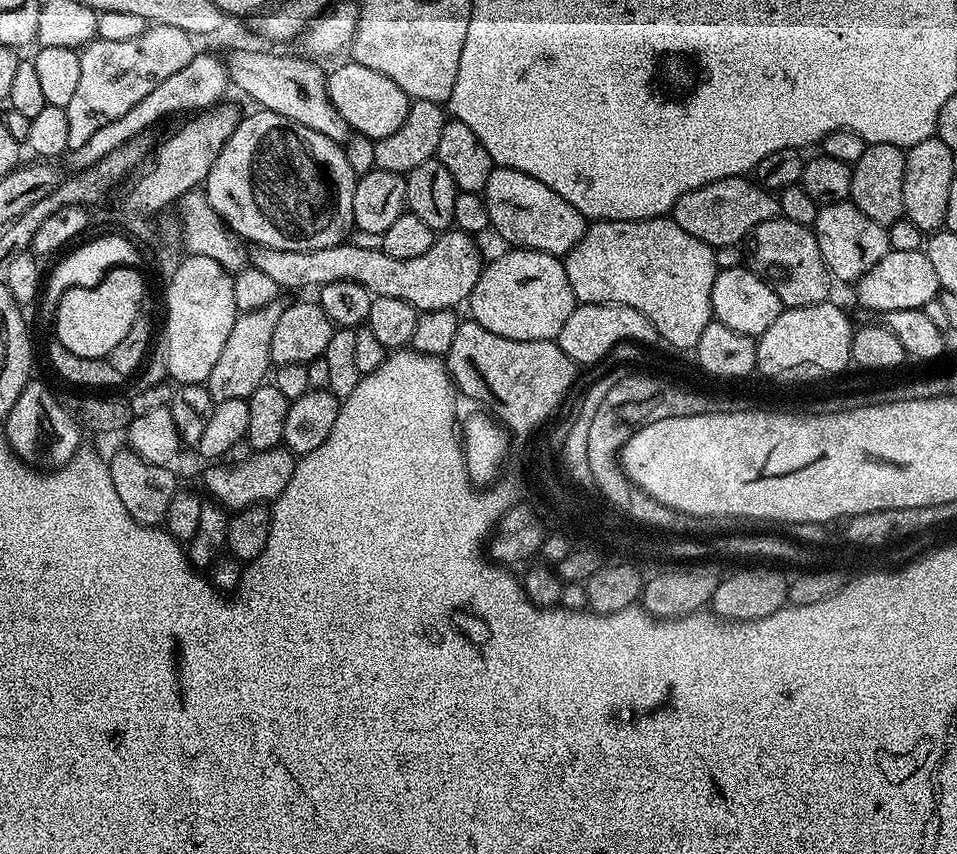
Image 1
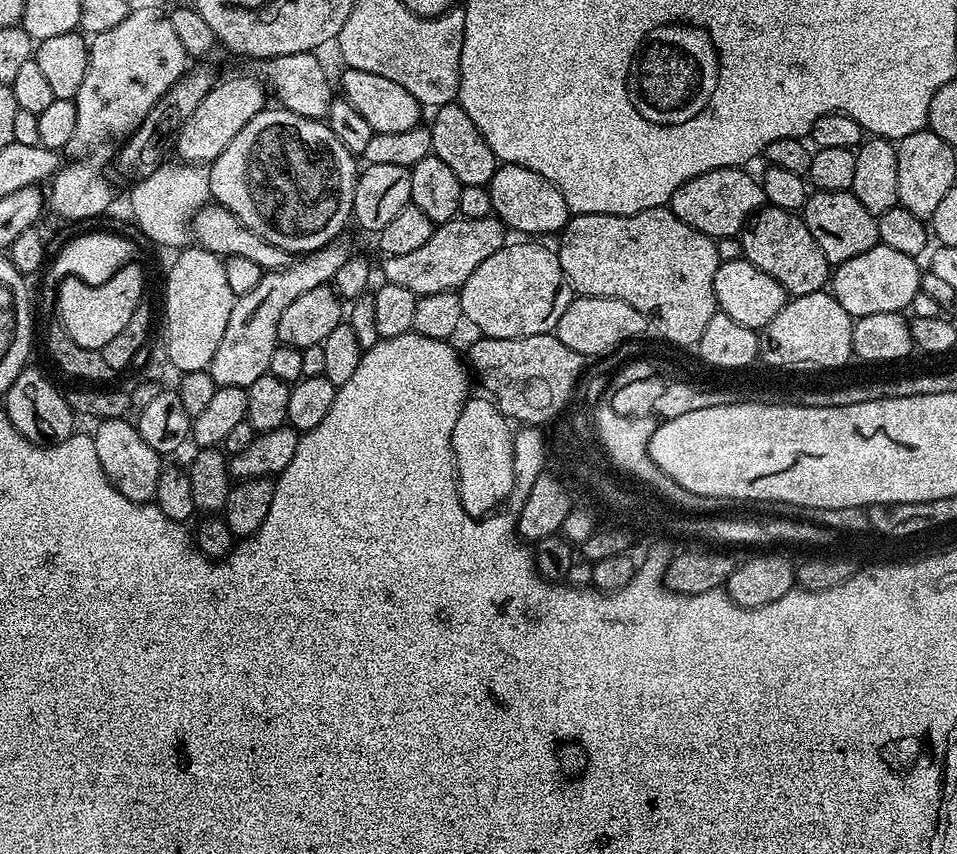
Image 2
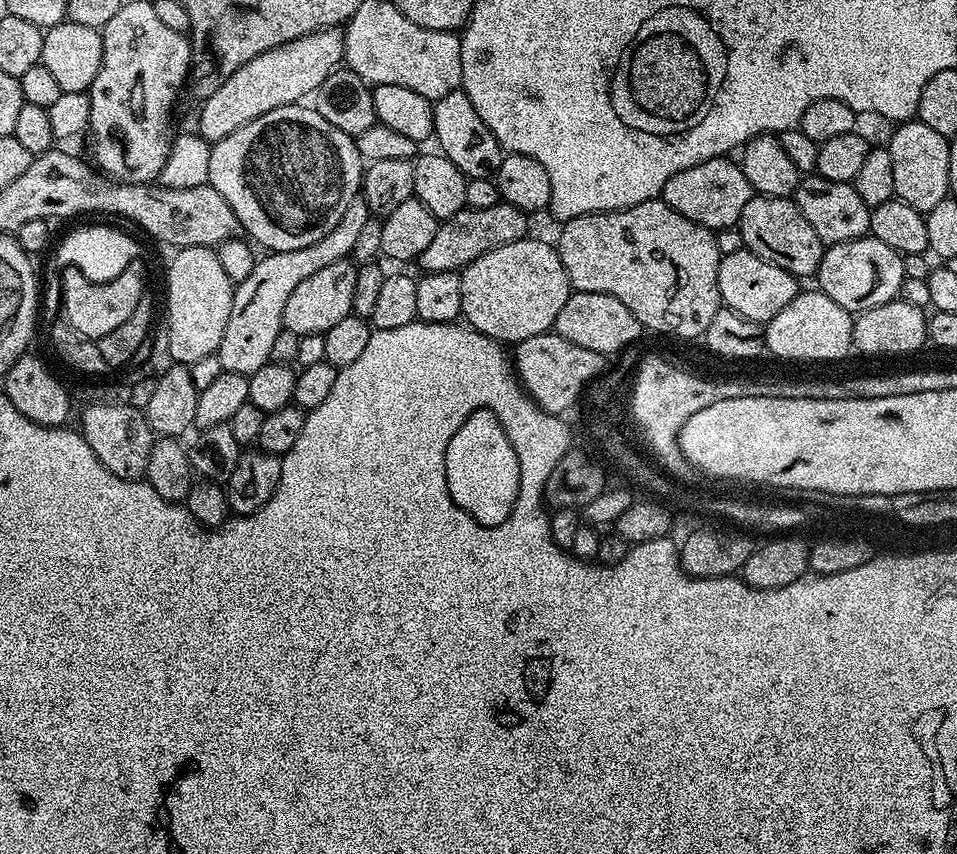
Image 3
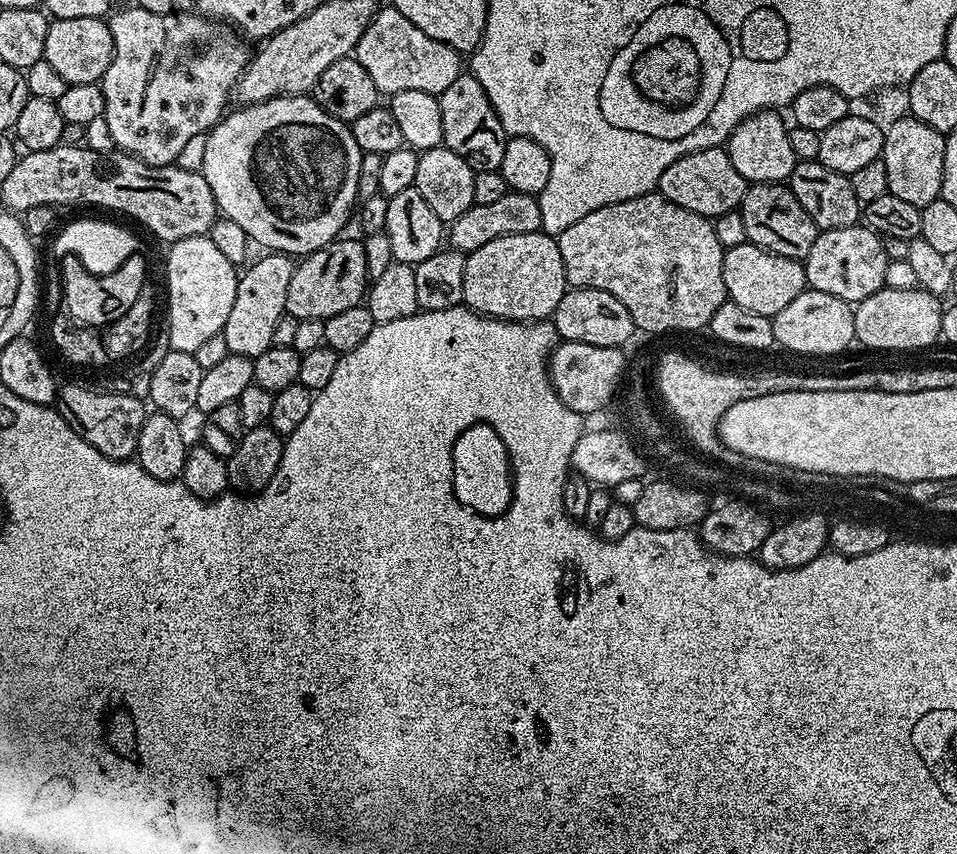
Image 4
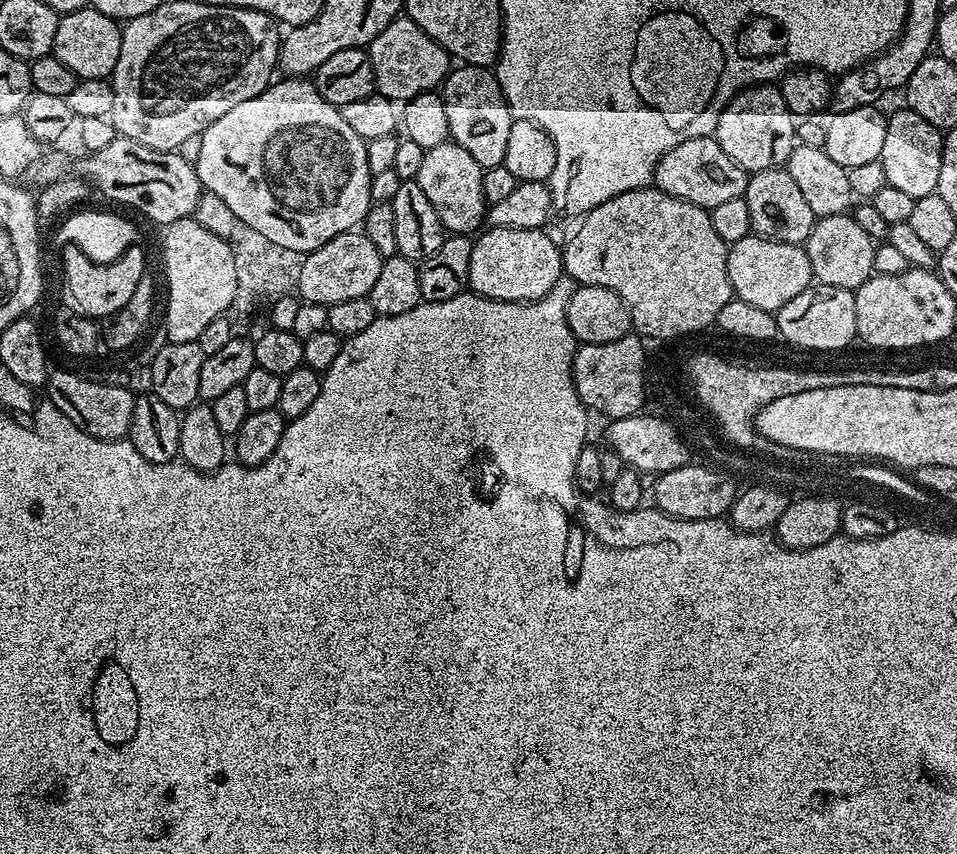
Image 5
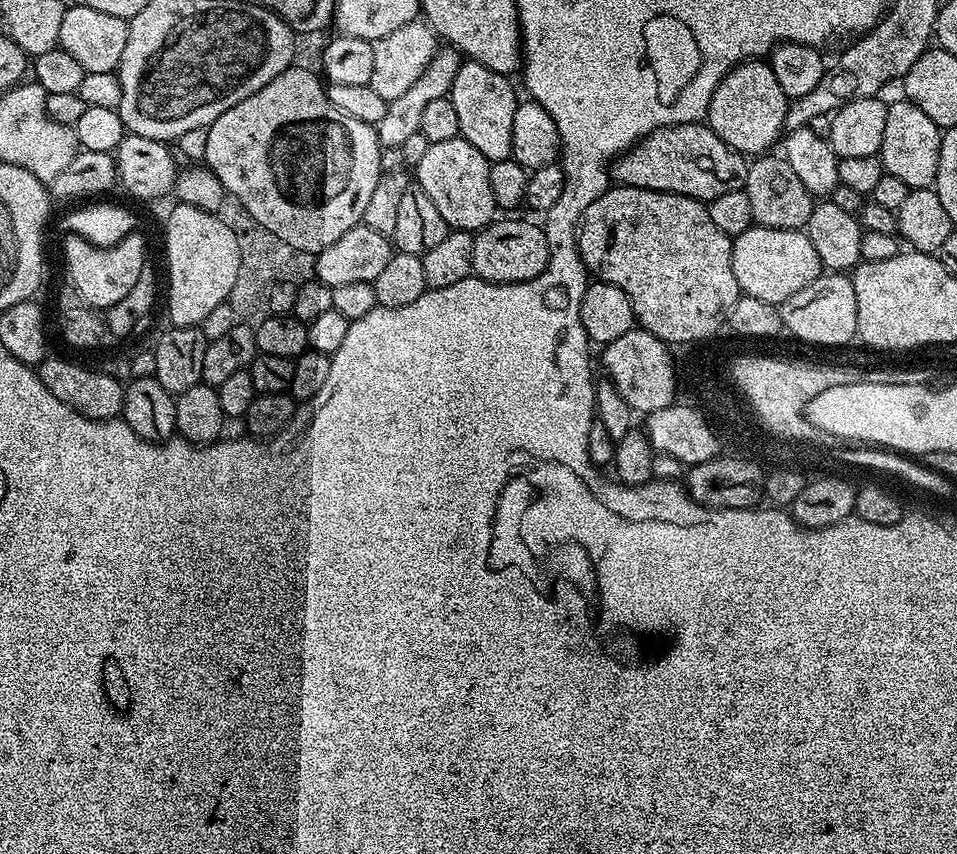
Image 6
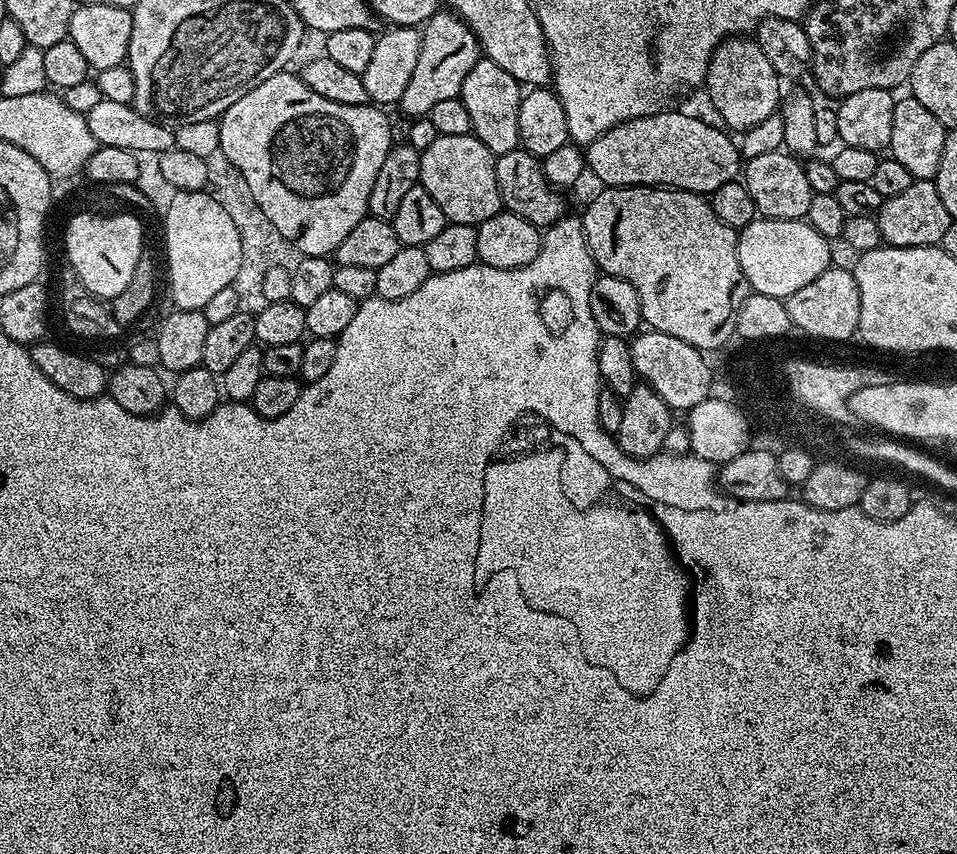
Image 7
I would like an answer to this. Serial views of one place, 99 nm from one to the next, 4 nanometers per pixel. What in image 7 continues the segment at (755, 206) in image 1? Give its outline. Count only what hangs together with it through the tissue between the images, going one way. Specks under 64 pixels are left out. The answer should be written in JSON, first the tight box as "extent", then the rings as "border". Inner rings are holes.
{"extent":[586,110,742,194],"border":[[[665,110],[649,116],[639,116],[622,122],[603,132],[593,144],[586,148],[586,168],[601,180],[601,185],[610,188],[642,188],[645,186],[663,186],[680,188],[684,192],[710,194],[726,182],[737,179],[742,172],[742,157],[737,141],[731,140],[723,127],[715,128],[696,116],[687,116],[684,112]]]}

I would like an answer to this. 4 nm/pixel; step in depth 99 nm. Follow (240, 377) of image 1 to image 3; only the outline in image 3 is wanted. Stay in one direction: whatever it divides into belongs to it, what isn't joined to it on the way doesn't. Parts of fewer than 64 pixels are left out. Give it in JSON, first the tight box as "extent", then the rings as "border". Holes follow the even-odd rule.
{"extent":[217,193,371,376],"border":[[[356,193],[346,206],[338,224],[326,237],[298,250],[271,252],[257,259],[250,276],[233,289],[230,318],[227,319],[226,330],[223,331],[217,352],[224,371],[249,376],[254,370],[269,363],[270,349],[283,328],[286,301],[290,298],[291,291],[299,282],[310,278],[310,275],[323,267],[347,259],[352,253],[359,232],[371,216],[364,194]]]}

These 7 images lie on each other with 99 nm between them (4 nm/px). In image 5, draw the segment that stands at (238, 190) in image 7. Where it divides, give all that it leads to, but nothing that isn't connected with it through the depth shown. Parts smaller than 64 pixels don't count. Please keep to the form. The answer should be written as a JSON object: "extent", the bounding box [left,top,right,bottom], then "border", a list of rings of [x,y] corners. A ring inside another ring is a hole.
{"extent":[229,221,305,314],"border":[[[237,221],[234,226],[229,244],[234,254],[236,278],[234,302],[231,307],[234,312],[246,314],[260,298],[289,295],[296,288],[299,275],[302,274],[305,253],[275,245],[270,238],[264,237],[258,230],[250,230],[240,221]]]}

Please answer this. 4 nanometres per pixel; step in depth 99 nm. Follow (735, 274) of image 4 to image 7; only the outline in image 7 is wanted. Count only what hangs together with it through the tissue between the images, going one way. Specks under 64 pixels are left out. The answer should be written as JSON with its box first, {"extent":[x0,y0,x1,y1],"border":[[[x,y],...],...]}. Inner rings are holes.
{"extent":[738,218,833,301],"border":[[[767,218],[749,219],[746,227],[739,229],[738,266],[746,274],[746,282],[752,292],[770,294],[770,298],[787,301],[790,294],[802,290],[818,278],[827,268],[833,267],[833,245],[814,230],[814,226],[803,220],[769,220]]]}

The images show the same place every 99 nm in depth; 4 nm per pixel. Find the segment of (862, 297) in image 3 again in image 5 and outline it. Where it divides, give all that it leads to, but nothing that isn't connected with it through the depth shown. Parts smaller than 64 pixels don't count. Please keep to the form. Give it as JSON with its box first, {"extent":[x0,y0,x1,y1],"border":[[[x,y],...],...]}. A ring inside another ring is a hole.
{"extent":[802,214,877,290],"border":[[[834,214],[819,217],[802,247],[810,258],[810,270],[815,283],[855,290],[875,273],[874,254],[877,245],[870,238],[870,234],[866,234],[862,226],[858,226],[855,215]]]}

